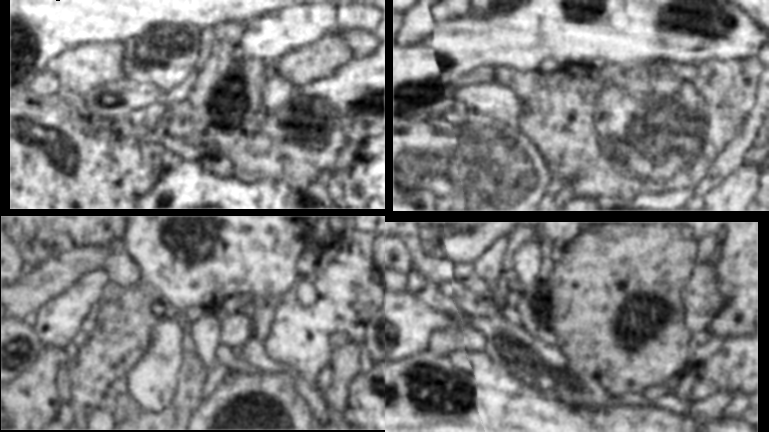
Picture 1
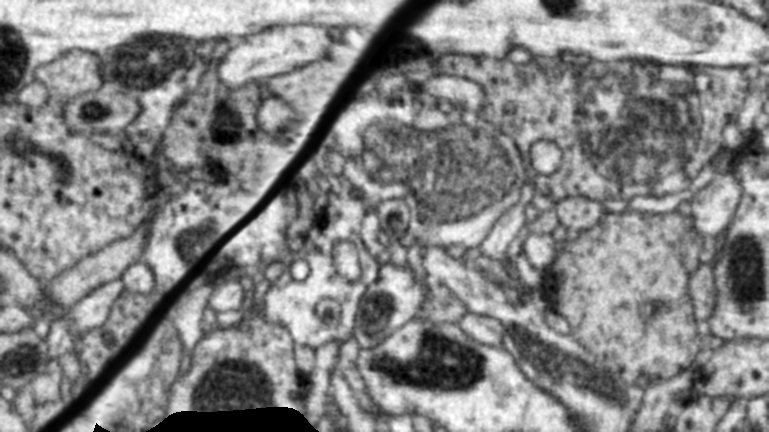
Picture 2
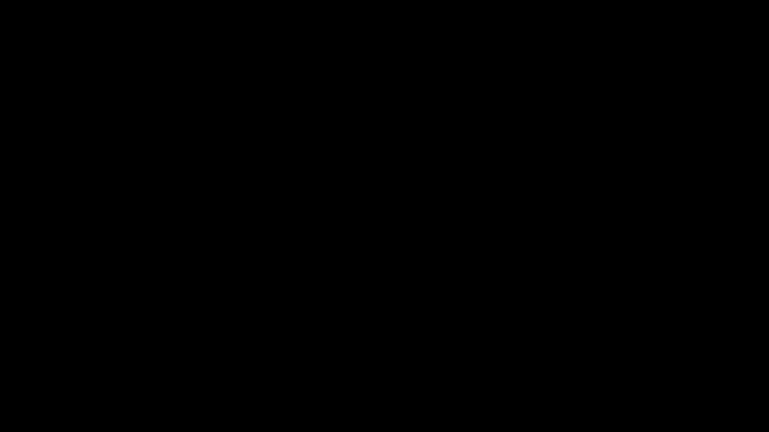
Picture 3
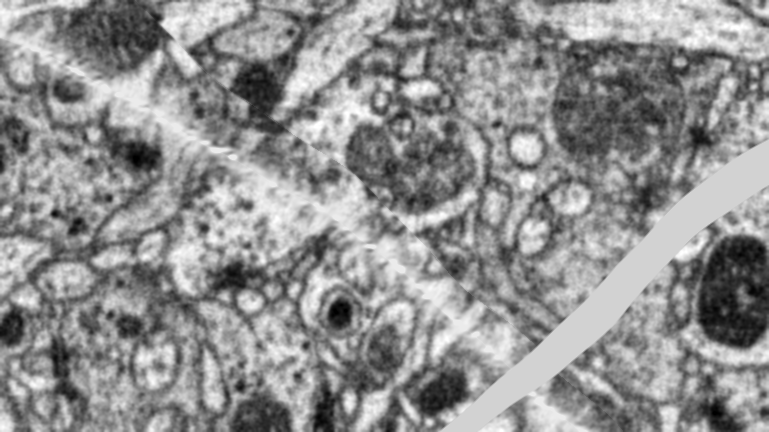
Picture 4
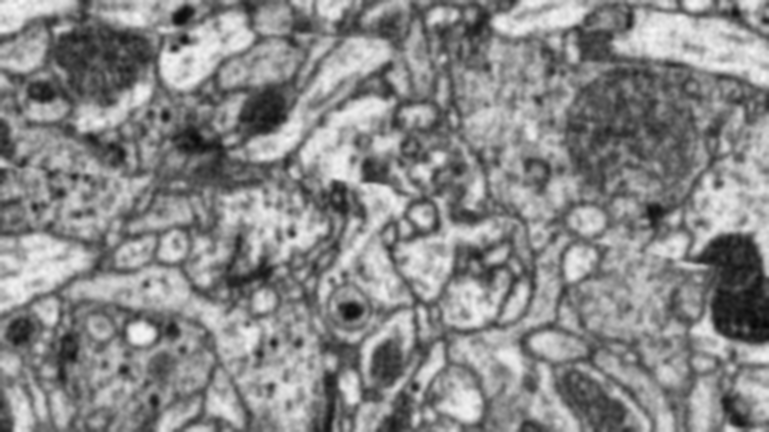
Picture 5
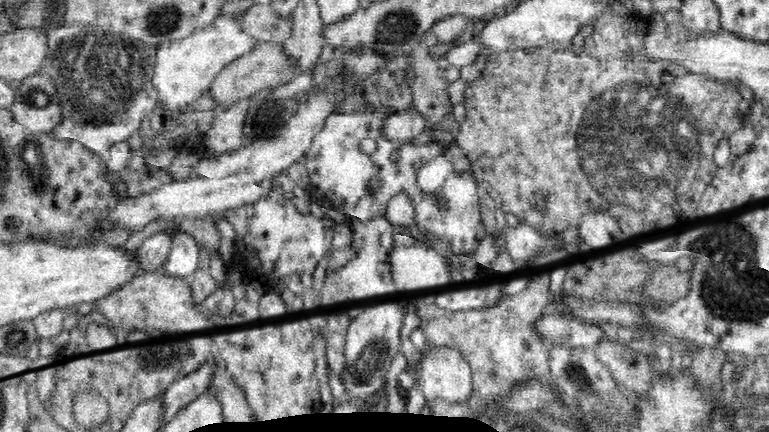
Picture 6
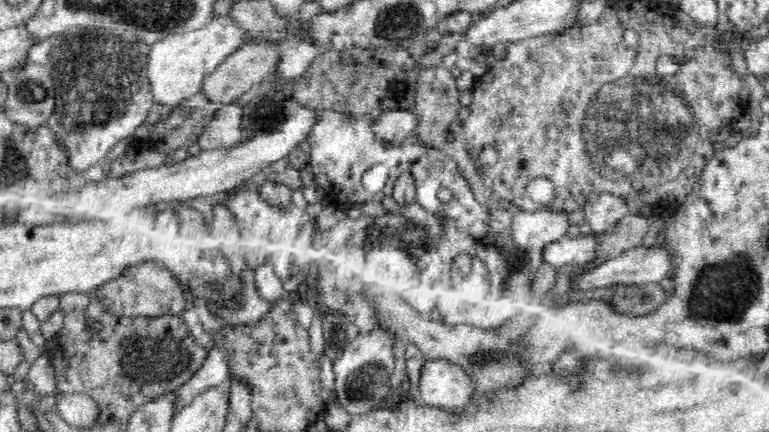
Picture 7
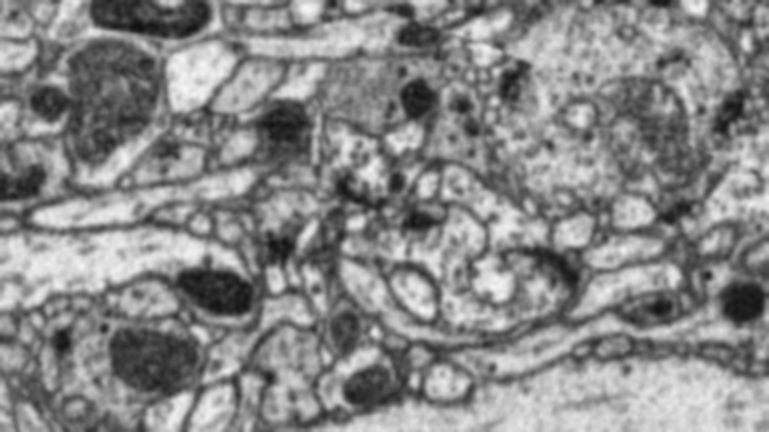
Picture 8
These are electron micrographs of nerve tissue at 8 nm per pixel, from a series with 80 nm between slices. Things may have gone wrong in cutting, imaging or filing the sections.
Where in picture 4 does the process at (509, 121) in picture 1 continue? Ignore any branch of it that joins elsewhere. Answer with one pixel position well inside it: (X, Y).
(412, 92)

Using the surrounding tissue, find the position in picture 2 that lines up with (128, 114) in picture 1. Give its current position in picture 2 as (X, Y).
(125, 128)

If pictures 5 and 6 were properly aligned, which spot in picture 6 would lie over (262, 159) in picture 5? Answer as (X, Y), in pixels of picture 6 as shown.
(267, 167)

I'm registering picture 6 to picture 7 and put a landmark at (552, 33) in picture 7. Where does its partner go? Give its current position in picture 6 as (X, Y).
(550, 41)

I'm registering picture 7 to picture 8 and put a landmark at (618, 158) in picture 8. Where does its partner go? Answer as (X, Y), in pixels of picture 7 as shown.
(596, 150)

